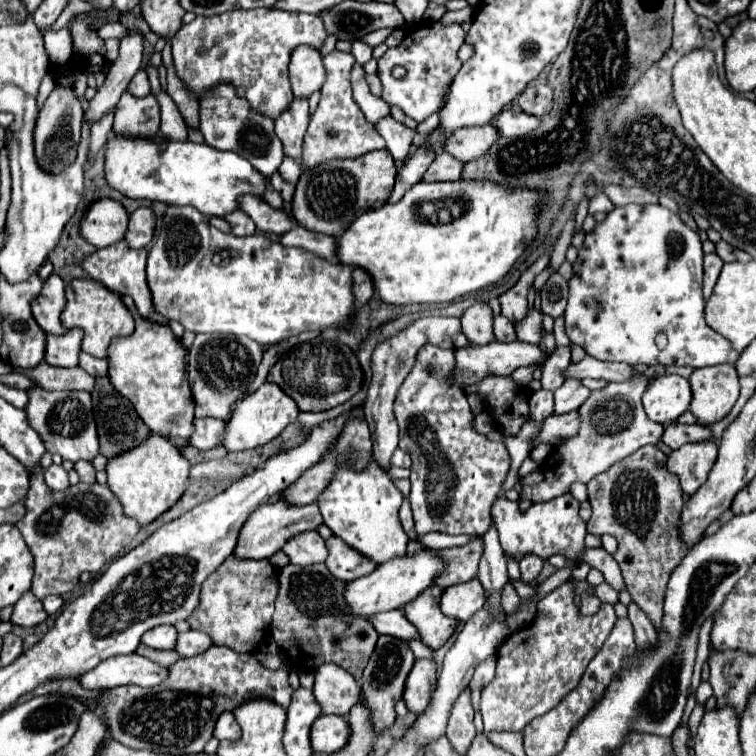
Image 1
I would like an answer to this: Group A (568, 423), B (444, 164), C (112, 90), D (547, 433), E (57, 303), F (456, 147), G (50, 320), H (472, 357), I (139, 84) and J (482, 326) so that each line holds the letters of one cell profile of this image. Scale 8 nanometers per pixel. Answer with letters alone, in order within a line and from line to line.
A D
B
C
E G
F
H
I
J

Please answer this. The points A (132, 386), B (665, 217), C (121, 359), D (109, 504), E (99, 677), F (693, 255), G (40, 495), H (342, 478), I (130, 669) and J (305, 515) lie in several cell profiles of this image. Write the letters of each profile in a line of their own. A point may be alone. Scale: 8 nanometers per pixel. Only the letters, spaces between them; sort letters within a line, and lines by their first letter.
A C
B F
D G
E I
H
J

